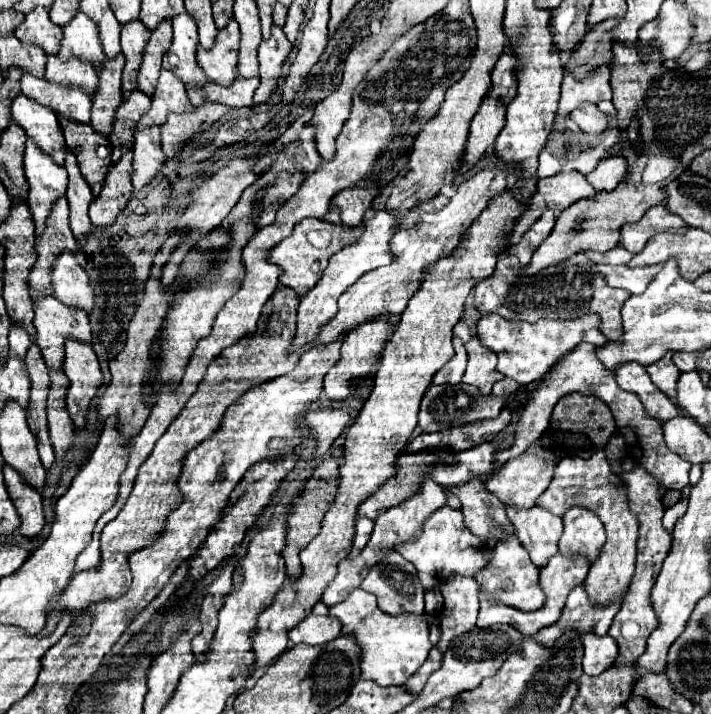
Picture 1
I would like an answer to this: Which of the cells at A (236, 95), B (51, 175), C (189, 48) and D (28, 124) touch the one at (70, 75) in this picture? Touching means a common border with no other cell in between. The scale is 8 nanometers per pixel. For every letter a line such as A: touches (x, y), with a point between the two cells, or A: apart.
A: apart
B: apart
C: apart
D: apart

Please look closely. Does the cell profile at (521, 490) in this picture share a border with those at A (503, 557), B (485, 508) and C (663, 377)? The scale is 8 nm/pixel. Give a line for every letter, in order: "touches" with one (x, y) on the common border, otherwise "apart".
A: apart
B: touches (492, 493)
C: apart

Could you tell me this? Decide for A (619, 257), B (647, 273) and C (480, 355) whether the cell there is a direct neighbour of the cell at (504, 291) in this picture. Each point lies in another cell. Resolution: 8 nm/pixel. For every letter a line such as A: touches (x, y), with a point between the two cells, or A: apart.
A: touches (590, 258)
B: touches (608, 284)
C: apart

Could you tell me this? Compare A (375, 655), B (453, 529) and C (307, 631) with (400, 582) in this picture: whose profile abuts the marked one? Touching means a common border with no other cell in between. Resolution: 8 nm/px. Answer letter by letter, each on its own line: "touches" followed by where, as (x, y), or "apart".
A: touches (386, 612)
B: touches (413, 566)
C: apart

